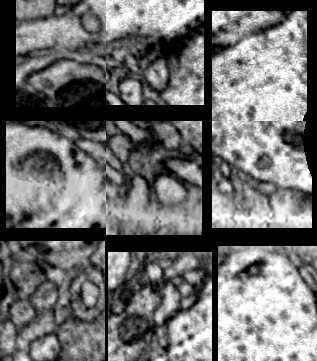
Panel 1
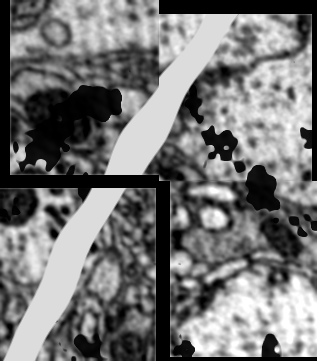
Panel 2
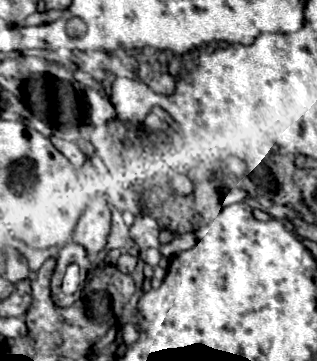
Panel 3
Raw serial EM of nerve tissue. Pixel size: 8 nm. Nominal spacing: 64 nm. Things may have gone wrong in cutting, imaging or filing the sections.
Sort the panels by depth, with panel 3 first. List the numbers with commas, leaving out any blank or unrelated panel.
3, 2, 1

